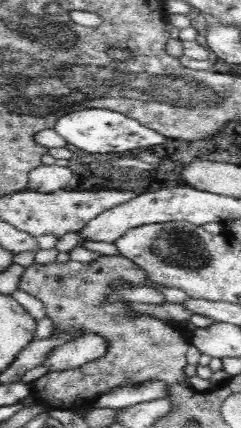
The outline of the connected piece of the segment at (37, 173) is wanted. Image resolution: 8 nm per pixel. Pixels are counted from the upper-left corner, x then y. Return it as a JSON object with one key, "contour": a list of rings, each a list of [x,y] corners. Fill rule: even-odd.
{"contour":[[[39,165],[29,174],[28,189],[41,193],[53,193],[67,189],[73,170],[61,166]]]}

